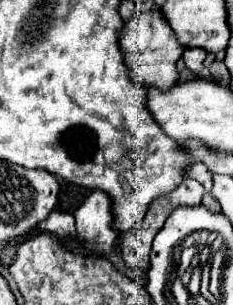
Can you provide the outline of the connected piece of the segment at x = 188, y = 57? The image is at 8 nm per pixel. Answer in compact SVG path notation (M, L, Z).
M194 47L194 49L186 49L184 55L182 55L186 67L188 67L190 71L194 71L194 73L198 73L198 71L202 69L202 61L204 61L204 57L206 57L206 51L204 51L204 49L198 49L198 47Z

